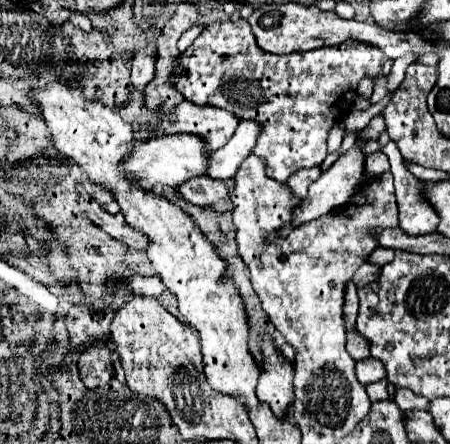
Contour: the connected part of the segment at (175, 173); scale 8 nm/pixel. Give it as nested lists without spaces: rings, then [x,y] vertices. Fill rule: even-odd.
[[[191,133],[159,135],[143,143],[139,149],[133,149],[133,153],[125,163],[125,171],[143,189],[153,189],[155,185],[177,187],[193,177],[203,175],[203,169],[207,169],[207,157],[211,157],[211,151],[207,149],[207,145],[203,145],[201,137],[191,137]]]

